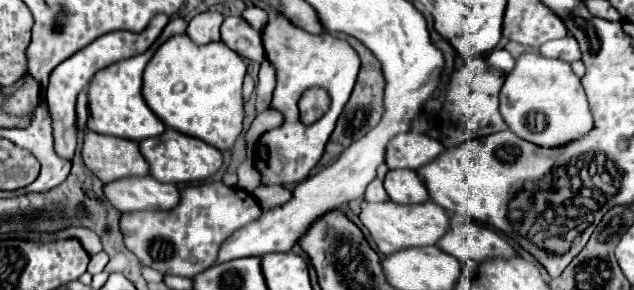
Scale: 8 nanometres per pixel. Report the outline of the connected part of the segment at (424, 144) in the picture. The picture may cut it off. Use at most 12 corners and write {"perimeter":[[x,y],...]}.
{"perimeter":[[402,132],[386,148],[386,166],[418,170],[444,146]]}

